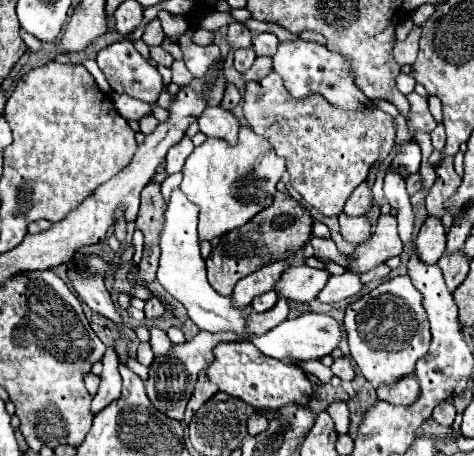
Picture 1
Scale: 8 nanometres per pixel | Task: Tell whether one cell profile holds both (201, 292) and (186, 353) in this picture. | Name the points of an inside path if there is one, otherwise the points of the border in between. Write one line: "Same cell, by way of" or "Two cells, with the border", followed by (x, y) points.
Two cells, with the border (200, 330), (209, 331), (210, 333), (217, 334), (229, 333), (235, 334), (235, 336), (237, 337), (244, 337)

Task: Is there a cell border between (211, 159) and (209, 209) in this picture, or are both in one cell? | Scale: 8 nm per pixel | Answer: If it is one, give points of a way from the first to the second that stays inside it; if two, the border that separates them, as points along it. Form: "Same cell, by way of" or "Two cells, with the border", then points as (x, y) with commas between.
Same cell, by way of (217, 184)

